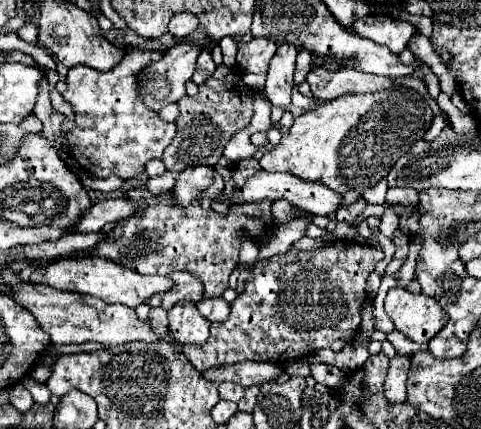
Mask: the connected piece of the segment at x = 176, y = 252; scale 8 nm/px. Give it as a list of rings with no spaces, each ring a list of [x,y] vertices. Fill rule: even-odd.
[[[134,186],[126,190],[126,198],[138,202],[138,210],[130,218],[120,220],[90,254],[112,260],[138,274],[170,274],[174,270],[190,272],[192,276],[200,278],[204,298],[222,296],[222,292],[228,288],[228,276],[238,266],[244,232],[250,238],[262,236],[274,222],[272,200],[232,204],[226,214],[220,214],[216,210],[204,210],[196,200],[186,208],[178,208],[178,204],[172,200],[172,190],[156,196],[144,186]],[[252,220],[260,222],[258,232],[252,230]]]

